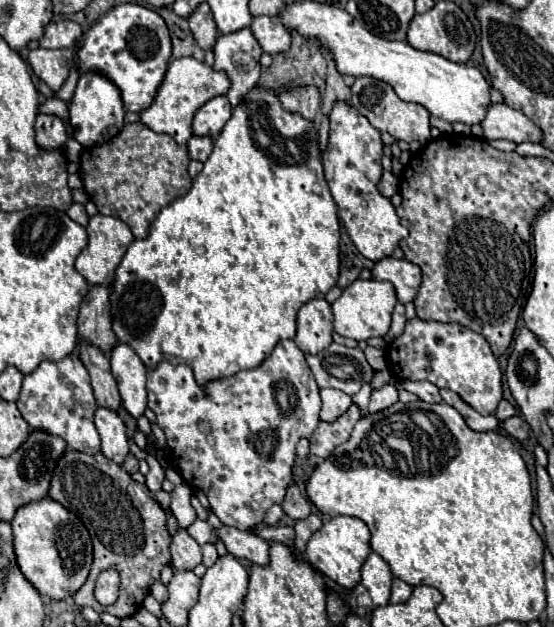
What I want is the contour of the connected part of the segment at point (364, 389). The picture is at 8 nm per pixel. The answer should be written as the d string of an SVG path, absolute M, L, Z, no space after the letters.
M367 382L365 386L361 386L361 390L359 390L359 392L353 396L353 402L355 402L357 406L361 406L361 410L363 410L363 416L367 414L369 396L371 396L371 382Z

